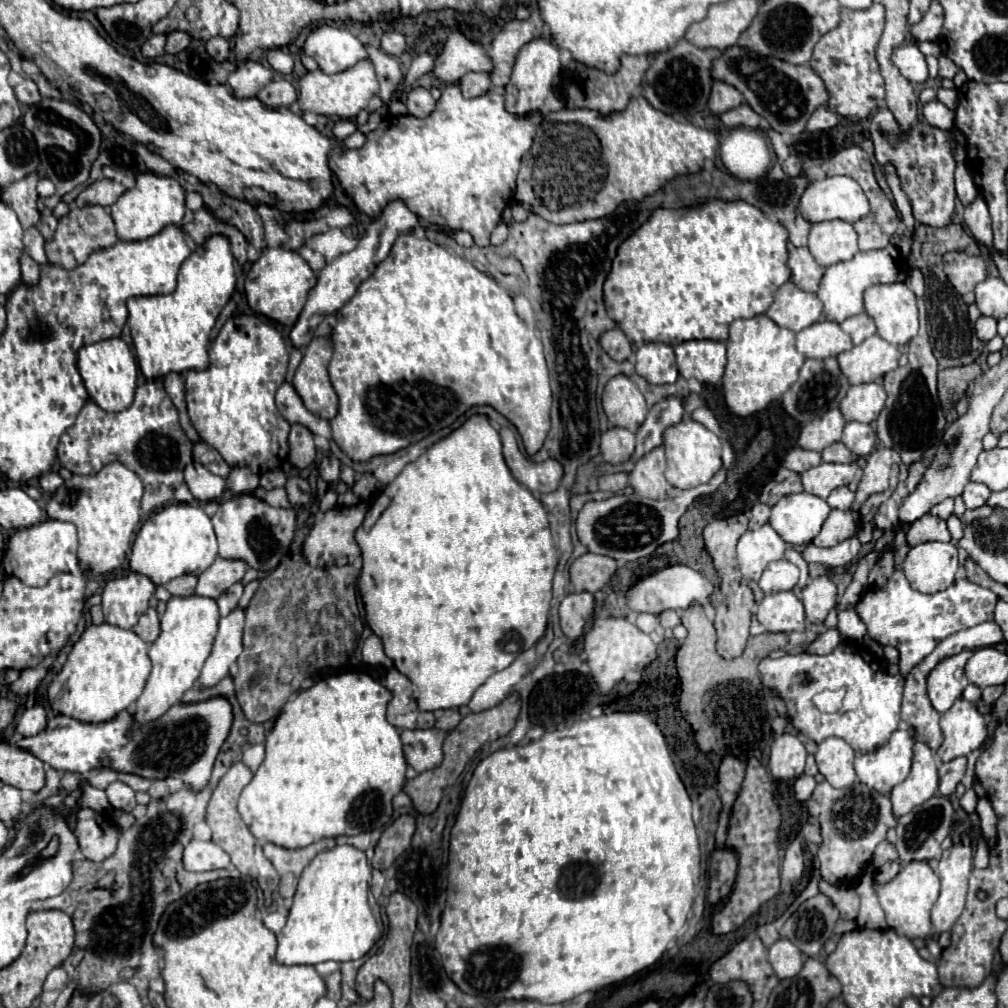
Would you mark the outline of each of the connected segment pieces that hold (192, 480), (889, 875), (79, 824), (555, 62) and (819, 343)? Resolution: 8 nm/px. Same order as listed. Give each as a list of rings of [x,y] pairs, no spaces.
[[[192,462],[184,468],[184,482],[200,502],[216,500],[226,490],[226,480],[208,472],[200,462]]]
[[[894,860],[894,862],[886,862],[882,868],[878,868],[876,870],[876,874],[874,874],[874,880],[876,880],[876,884],[878,886],[882,886],[882,884],[886,884],[886,882],[890,882],[898,872],[900,872],[900,860]]]
[[[78,808],[76,810],[76,828],[74,828],[80,852],[92,860],[102,862],[114,854],[120,830],[116,824],[108,820],[108,816],[92,810],[92,808]]]
[[[538,38],[538,40],[532,40],[532,44],[526,44],[520,50],[520,56],[516,58],[510,82],[506,84],[506,92],[504,92],[506,110],[514,116],[526,116],[528,112],[540,110],[558,72],[560,72],[558,48],[548,38]]]
[[[822,319],[796,334],[796,350],[806,358],[830,358],[852,348],[850,336],[836,324]]]

